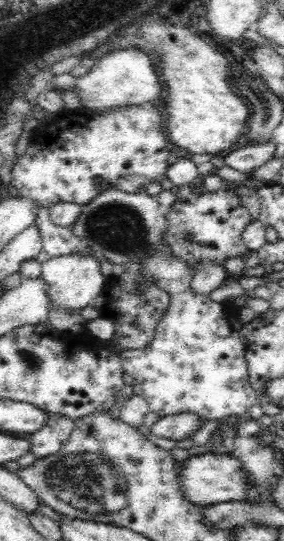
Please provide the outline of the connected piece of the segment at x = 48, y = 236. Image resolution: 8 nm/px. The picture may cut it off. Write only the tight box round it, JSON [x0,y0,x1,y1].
[35,206,89,258]

